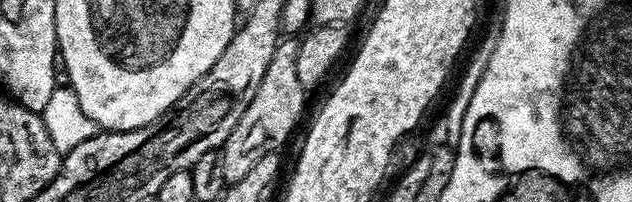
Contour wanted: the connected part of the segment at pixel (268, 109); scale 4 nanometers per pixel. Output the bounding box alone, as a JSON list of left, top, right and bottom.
[220,39,308,185]

